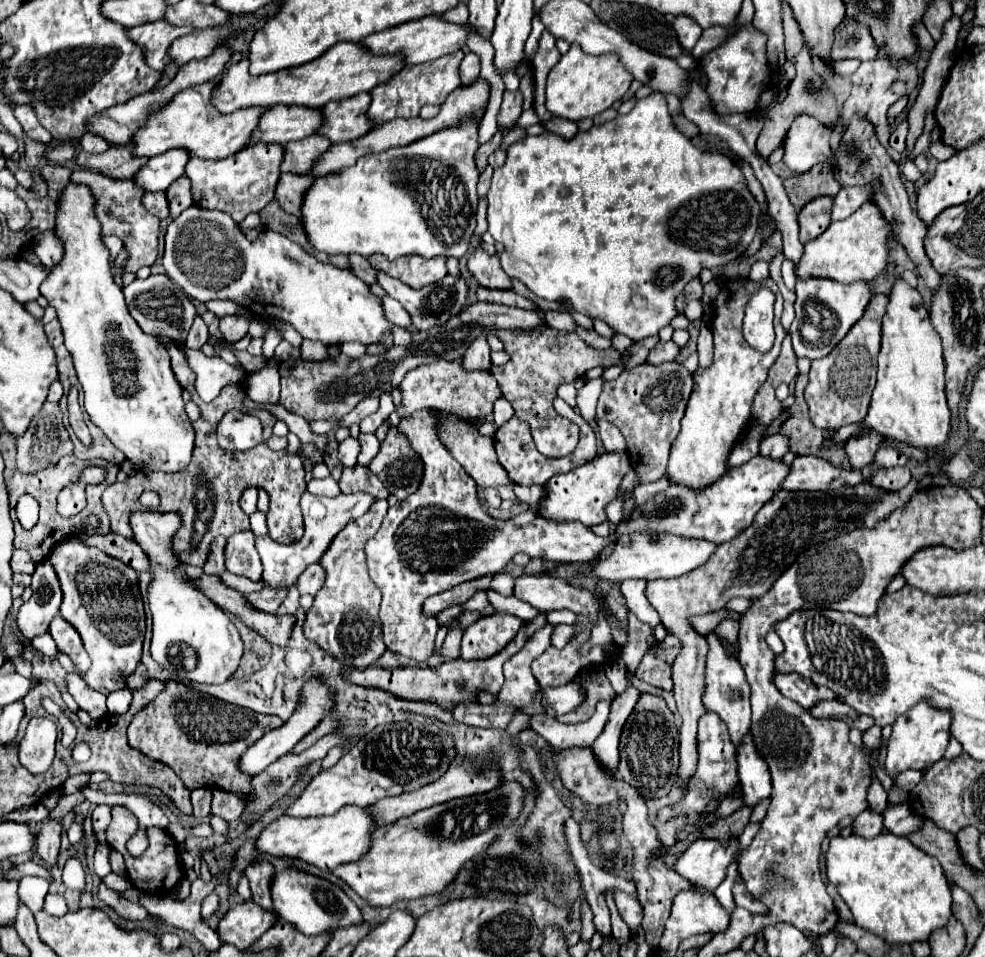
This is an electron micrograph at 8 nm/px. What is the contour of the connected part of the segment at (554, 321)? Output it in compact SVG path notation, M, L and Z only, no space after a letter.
M548 311L546 321L550 327L558 329L558 331L576 331L576 321L568 315L568 313L558 313L558 311Z

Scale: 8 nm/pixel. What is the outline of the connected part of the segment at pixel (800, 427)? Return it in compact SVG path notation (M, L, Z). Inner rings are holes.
M796 391L796 401L792 407L782 411L782 417L772 421L766 429L766 437L780 433L790 439L788 447L794 455L816 455L822 457L836 467L850 469L850 461L844 453L844 443L834 445L830 443L832 431L818 431L810 417L808 417L808 405L804 401L804 391Z

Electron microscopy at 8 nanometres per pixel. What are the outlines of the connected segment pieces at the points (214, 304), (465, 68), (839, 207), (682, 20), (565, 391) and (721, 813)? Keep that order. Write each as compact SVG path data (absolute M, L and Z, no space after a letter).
M210 301L206 303L208 311L212 311L216 317L224 317L224 315L234 315L240 307L232 301Z
M470 51L460 63L460 85L472 85L478 77L480 77L480 57Z
M860 185L860 187L842 187L840 193L834 197L832 207L832 221L840 221L850 217L856 209L860 209L862 203L874 199L874 187L872 185Z
M678 15L678 17L676 17L676 21L672 23L672 27L674 27L674 31L676 31L676 39L680 41L682 49L690 53L690 51L692 51L692 47L696 45L696 41L698 41L698 39L700 39L700 35L702 35L700 25L696 25L696 21L694 21L694 19L690 19L690 17Z
M583 378L577 379L572 383L562 384L557 389L557 396L563 399L571 407L576 407L576 396L578 390L586 383Z
M738 795L738 799L734 801L734 797L732 799L728 799L728 797L724 797L722 801L720 801L720 807L718 807L718 817L728 817L728 815L732 815L736 809L740 809L744 803L742 803L742 795Z

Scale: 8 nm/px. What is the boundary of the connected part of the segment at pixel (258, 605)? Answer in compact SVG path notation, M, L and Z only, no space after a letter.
M262 589L262 591L254 591L254 593L244 593L244 599L258 611L262 613L274 613L280 603L284 601L284 597L288 595L286 589Z

